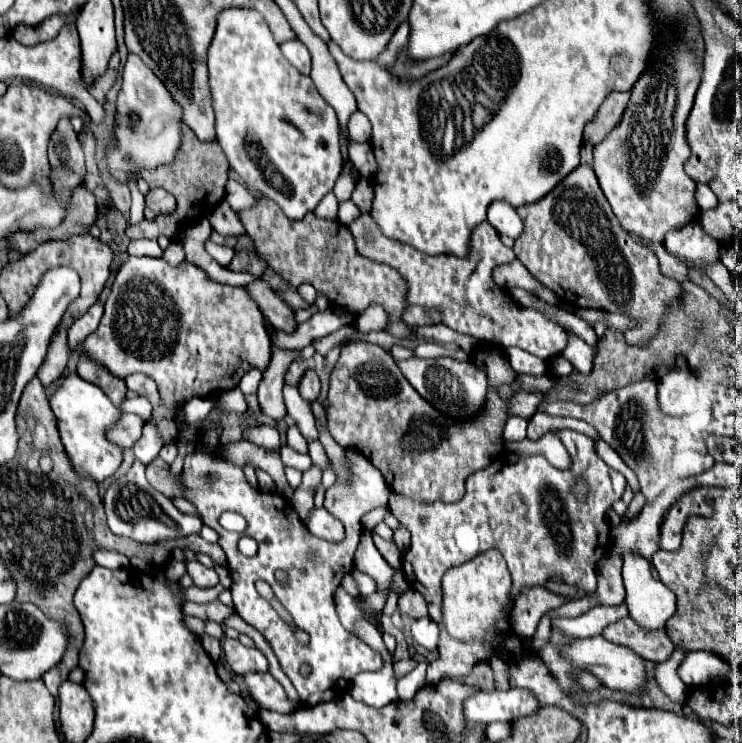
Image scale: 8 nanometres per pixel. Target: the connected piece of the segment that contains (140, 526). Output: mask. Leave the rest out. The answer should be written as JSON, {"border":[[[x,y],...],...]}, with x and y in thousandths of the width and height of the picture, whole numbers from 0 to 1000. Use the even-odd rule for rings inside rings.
{"border":[[[181,620],[175,634],[162,645],[151,645],[148,655],[143,658],[137,677],[148,715],[154,720],[181,725],[186,731],[216,731],[237,723],[267,720],[267,715],[272,712],[272,701],[267,696],[240,688],[229,669],[218,666],[216,661],[208,661],[208,655],[202,655],[202,650],[197,647],[194,631],[194,623]]]}

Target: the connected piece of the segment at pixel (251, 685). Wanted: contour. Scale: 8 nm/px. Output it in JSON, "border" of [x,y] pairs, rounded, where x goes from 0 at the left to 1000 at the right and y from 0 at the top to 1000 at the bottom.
{"border":[[[332,906],[329,917],[340,941],[348,946],[348,954],[364,954],[375,960],[394,960],[396,949],[388,943],[380,922],[364,906]]]}

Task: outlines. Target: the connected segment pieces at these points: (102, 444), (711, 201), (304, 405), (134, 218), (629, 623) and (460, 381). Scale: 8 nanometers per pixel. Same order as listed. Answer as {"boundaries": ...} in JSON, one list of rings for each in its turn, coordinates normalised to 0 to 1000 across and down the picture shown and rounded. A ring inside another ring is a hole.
{"boundaries":[[[[94,505],[86,510],[86,515],[67,534],[67,548],[75,559],[86,604],[105,637],[111,637],[113,642],[124,642],[127,647],[148,642],[164,623],[164,602],[148,596],[143,591],[143,580],[146,575],[159,569],[159,561],[164,559],[162,550],[154,548],[148,537],[143,537],[135,521],[127,521],[105,505]]],[[[941,249],[941,254],[938,254],[938,271],[941,271],[941,279],[943,279],[946,284],[960,281],[960,279],[968,276],[968,268],[965,262],[957,257],[954,249]]],[[[388,518],[383,521],[383,540],[385,540],[385,548],[388,548],[388,559],[399,567],[399,575],[404,577],[404,583],[412,591],[426,594],[429,580],[426,580],[426,567],[423,567],[420,553],[418,553],[418,542],[404,534],[402,524],[388,521]]],[[[177,241],[173,246],[177,258],[175,300],[185,301],[194,295],[195,266],[187,257],[185,242]]],[[[849,830],[836,833],[836,838],[822,841],[822,847],[814,847],[811,855],[825,865],[854,873],[873,890],[900,887],[908,876],[908,865],[900,860],[898,849],[873,852],[865,844],[860,844]]],[[[553,480],[544,486],[536,486],[536,494],[542,505],[553,513],[553,518],[571,534],[577,537],[588,550],[612,559],[612,561],[628,561],[644,553],[650,548],[658,513],[655,502],[639,494],[636,486],[612,486],[606,480],[593,480],[593,483],[566,483],[566,480]]]]}

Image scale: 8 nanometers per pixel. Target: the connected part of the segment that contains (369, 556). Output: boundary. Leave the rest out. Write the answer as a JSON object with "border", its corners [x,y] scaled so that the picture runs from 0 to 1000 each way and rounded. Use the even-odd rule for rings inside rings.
{"border":[[[499,715],[488,717],[485,734],[477,744],[477,763],[493,774],[499,774],[507,782],[507,795],[509,798],[520,798],[531,782],[531,771],[536,769],[534,763],[528,763],[507,739],[507,734],[501,731],[501,720]]]}

